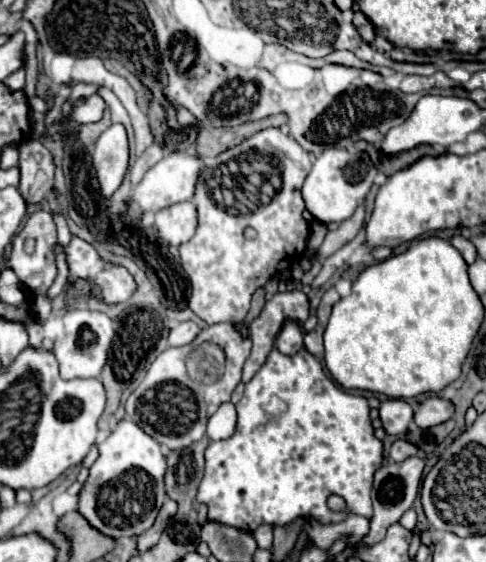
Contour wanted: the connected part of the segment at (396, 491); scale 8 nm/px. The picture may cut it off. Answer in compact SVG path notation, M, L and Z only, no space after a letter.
M408 457L402 463L386 463L380 467L374 475L374 491L372 491L372 501L374 501L374 517L370 521L370 537L366 537L366 543L372 545L374 541L382 541L386 529L392 523L398 523L402 513L412 507L420 481L422 481L422 471L424 471L424 459L422 457Z

